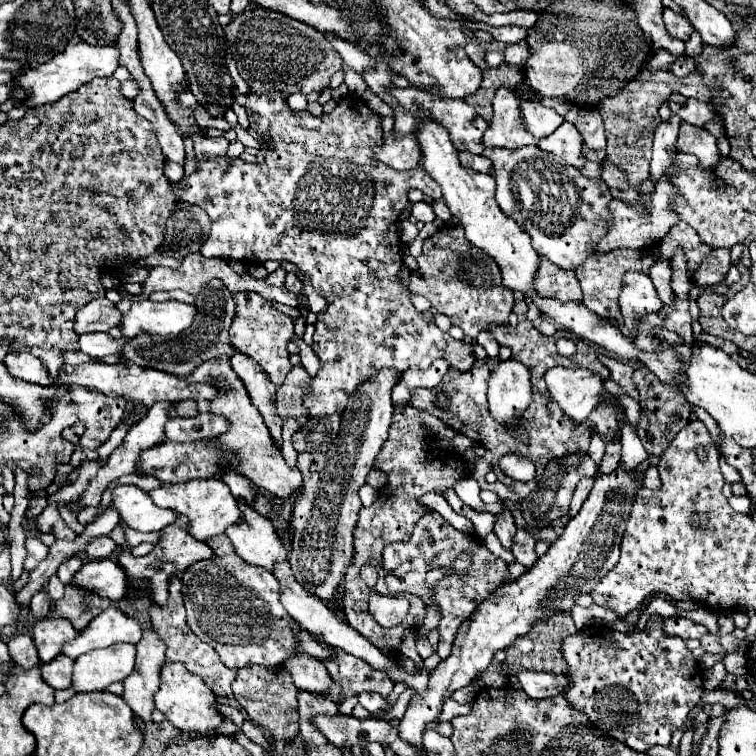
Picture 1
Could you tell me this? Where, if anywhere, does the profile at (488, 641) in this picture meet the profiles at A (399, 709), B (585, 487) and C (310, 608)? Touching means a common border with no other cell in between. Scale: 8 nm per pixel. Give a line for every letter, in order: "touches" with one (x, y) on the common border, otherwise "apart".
A: touches (407, 706)
B: touches (584, 501)
C: touches (428, 677)

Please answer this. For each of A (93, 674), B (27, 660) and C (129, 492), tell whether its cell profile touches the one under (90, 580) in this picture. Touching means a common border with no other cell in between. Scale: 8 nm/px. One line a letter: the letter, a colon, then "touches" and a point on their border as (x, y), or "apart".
A: apart
B: apart
C: apart

